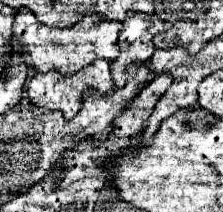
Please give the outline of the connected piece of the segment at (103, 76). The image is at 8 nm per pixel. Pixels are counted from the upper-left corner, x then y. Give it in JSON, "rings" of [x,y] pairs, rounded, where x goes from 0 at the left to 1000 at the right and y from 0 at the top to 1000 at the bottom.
{"rings":[[[426,278],[408,307],[372,316],[363,335],[345,335],[327,354],[283,354],[265,335],[157,344],[157,363],[121,401],[121,448],[130,448],[130,476],[148,495],[202,505],[202,514],[265,514],[265,524],[283,524],[291,561],[318,561],[354,524],[354,505],[363,505],[354,467],[381,439],[381,420],[399,420],[399,410],[426,410],[444,439],[516,420],[498,354],[489,354],[489,297],[471,278]]]}

